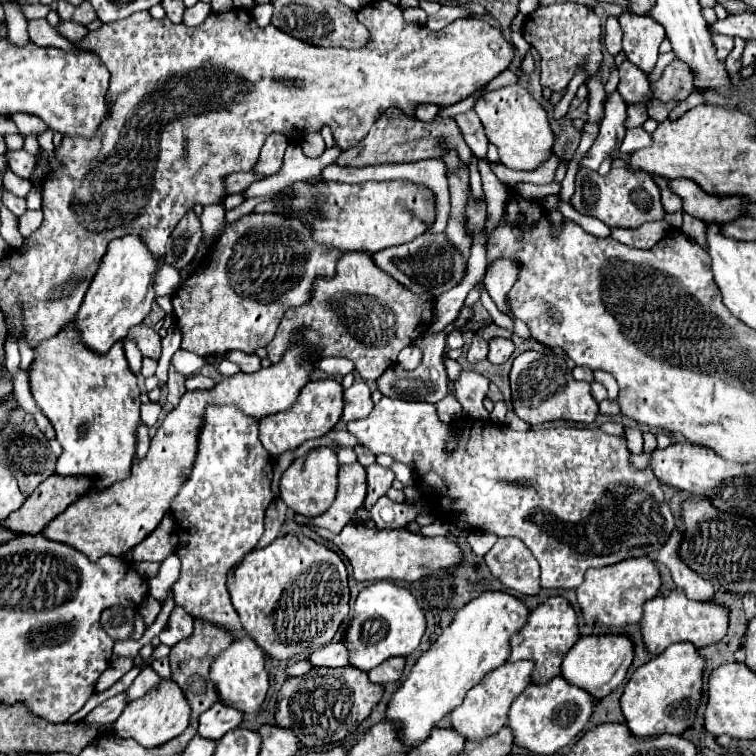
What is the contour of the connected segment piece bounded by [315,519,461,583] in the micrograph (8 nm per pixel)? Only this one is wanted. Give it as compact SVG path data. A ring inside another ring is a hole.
M369 519L367 523L347 523L339 535L323 529L315 529L317 535L331 541L349 559L353 567L353 577L357 581L417 581L443 567L455 567L461 563L461 551L457 543L447 541L447 537L423 537L409 533L407 529L377 529Z

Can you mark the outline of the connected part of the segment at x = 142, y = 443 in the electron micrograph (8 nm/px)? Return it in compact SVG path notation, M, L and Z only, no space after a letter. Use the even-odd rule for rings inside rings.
M141 423L137 427L137 457L143 459L147 455L147 449L149 449L149 433L147 433L147 425Z

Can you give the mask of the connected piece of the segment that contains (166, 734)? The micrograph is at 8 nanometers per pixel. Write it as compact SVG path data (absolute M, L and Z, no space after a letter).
M161 679L155 689L145 693L143 697L127 703L121 717L115 721L115 731L119 737L131 737L139 741L143 747L159 747L169 739L181 735L191 719L191 705L187 703L181 687L173 679Z

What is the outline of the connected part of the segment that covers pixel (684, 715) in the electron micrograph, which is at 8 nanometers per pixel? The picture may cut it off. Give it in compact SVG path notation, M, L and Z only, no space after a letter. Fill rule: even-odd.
M673 643L661 655L637 667L621 695L621 711L627 727L637 737L673 733L681 735L689 729L701 707L705 657L693 643Z

